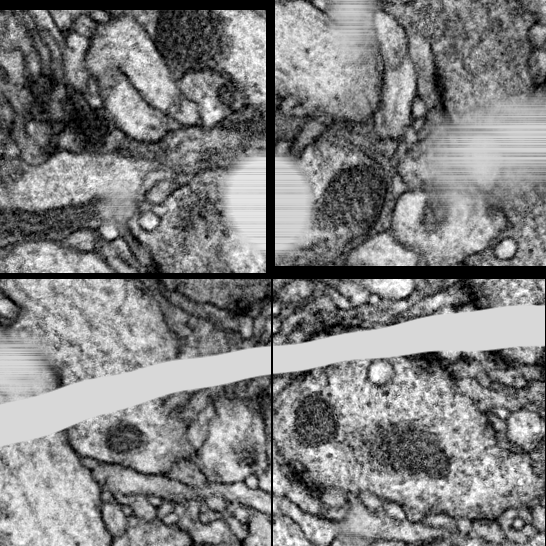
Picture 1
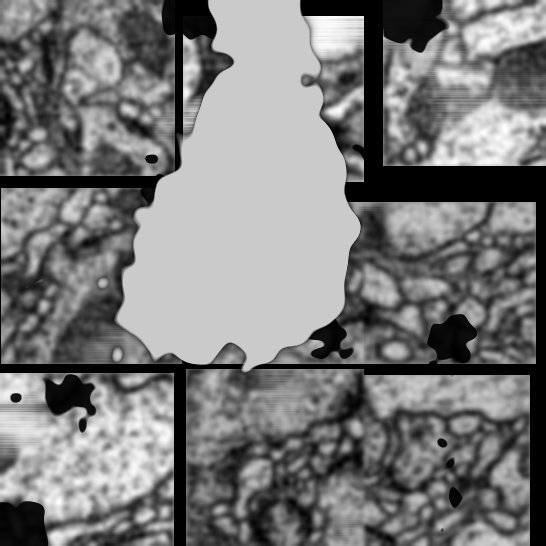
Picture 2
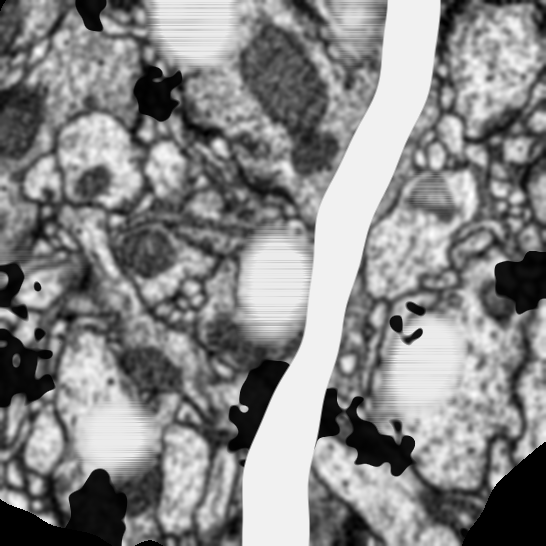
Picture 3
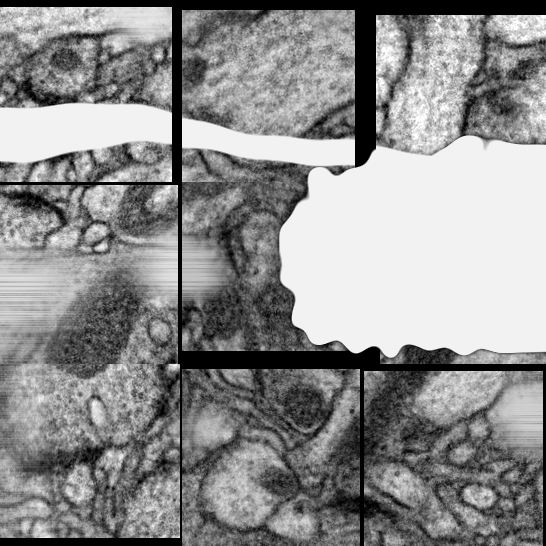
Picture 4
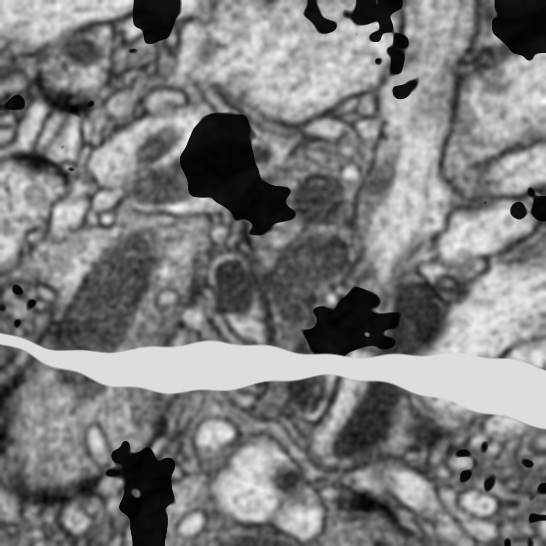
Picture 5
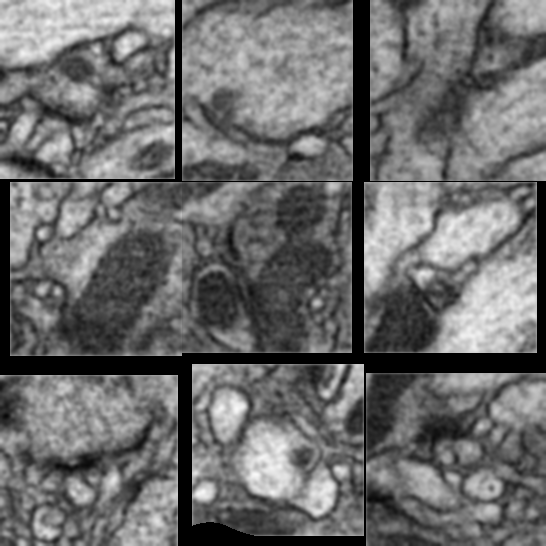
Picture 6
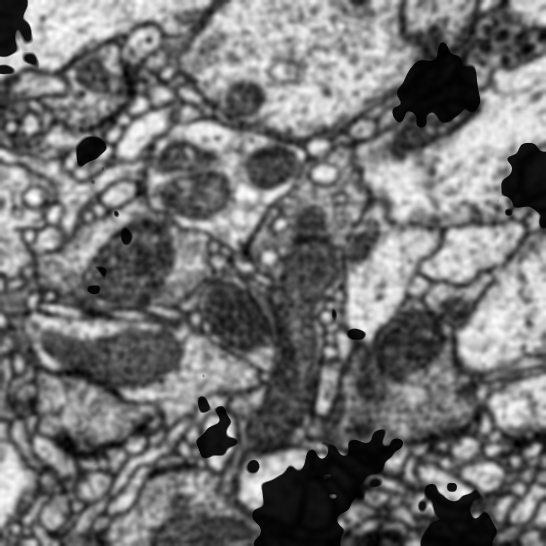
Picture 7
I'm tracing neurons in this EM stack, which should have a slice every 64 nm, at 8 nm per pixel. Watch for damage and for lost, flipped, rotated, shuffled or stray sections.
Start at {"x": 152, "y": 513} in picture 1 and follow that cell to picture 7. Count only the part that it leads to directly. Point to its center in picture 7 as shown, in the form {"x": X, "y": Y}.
{"x": 156, "y": 62}

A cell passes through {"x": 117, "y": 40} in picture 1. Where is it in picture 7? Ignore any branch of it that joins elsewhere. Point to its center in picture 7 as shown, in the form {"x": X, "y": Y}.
{"x": 468, "y": 250}

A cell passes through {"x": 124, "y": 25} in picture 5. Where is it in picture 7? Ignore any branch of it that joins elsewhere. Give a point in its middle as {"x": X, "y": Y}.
{"x": 144, "y": 40}

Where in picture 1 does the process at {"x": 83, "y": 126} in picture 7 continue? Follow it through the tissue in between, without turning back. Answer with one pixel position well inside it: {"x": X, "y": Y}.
{"x": 144, "y": 544}

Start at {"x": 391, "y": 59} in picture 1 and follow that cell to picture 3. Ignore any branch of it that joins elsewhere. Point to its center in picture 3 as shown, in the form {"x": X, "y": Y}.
{"x": 29, "y": 325}

